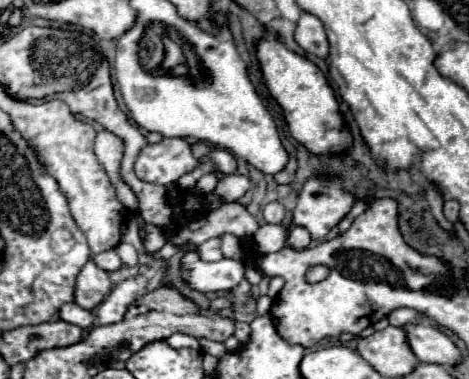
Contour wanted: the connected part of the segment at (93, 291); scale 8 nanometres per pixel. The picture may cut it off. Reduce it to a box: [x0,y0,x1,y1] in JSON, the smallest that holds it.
[74,258,112,310]

